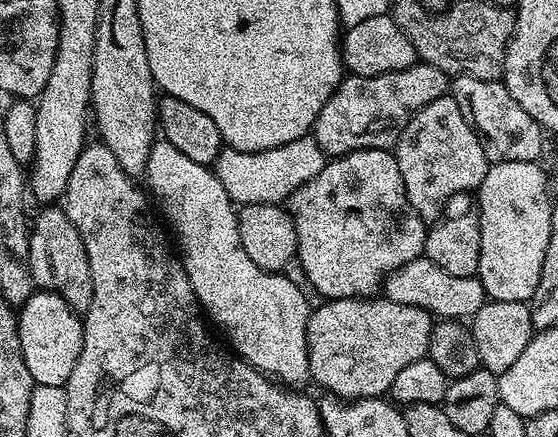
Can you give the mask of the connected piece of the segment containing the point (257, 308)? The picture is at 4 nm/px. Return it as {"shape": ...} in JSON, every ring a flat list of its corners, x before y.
{"shape":[[159,139,151,147,145,180,157,209,159,204,158,212,167,216,172,229,170,232,173,237,175,232,179,240,177,253,183,262,183,270,189,275,189,283,202,312,223,328,224,335,231,340,230,348,253,368,260,369,284,386,303,387,303,384,308,384,311,372,307,350,307,321,311,318,312,306,307,305,307,297,302,293,304,290,290,282,283,273,265,271,257,267,249,255,245,255,245,247,241,247,241,235,237,231,239,215,236,206,229,199,225,187,221,187,221,179,217,179,214,168,193,163,193,159,177,151,173,143]]}

